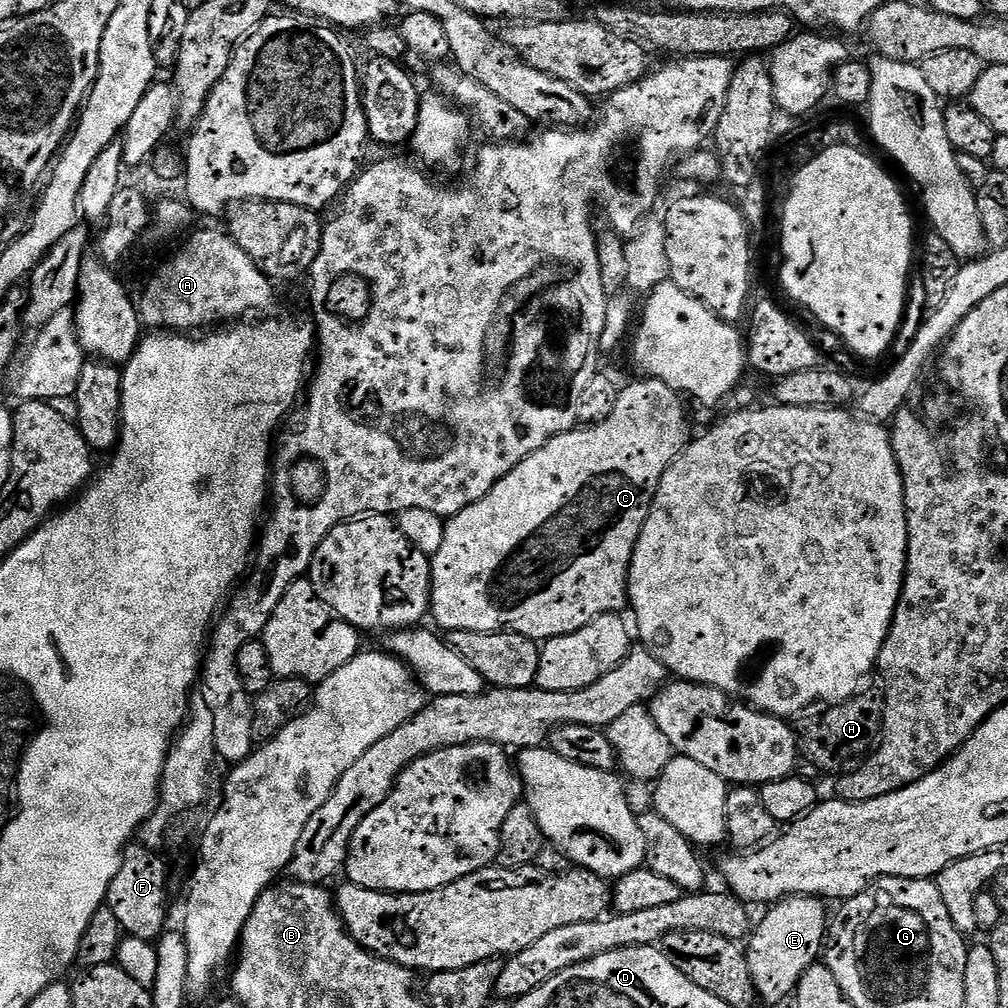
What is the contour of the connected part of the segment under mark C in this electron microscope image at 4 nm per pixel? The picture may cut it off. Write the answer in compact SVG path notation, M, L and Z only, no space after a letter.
M636 378L633 384L625 383L620 390L618 406L614 406L614 414L610 414L606 422L577 426L570 432L563 432L550 438L546 446L534 450L534 454L530 454L518 466L514 466L514 470L510 470L506 478L496 483L494 490L486 494L486 498L466 506L466 510L462 510L456 516L447 517L444 525L446 538L442 540L442 547L438 550L438 554L430 557L432 570L430 616L431 619L436 619L437 626L435 627L444 628L445 633L513 632L531 640L543 642L566 634L574 634L582 630L582 626L594 622L594 618L599 616L623 613L629 607L628 571L634 554L634 546L642 534L642 526L652 509L656 491L662 482L662 474L666 474L668 467L678 459L684 447L690 443L688 416L684 413L683 402L685 403L681 393L675 392L673 388L666 386L660 380Z

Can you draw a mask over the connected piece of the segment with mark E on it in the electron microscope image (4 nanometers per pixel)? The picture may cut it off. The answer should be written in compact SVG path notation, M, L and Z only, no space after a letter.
M787 896L785 900L778 900L771 905L765 911L768 913L761 918L760 925L757 928L755 925L746 944L746 955L756 994L761 1001L780 1004L787 996L789 999L795 993L802 974L811 964L821 959L822 949L826 944L826 933L830 927L830 912L827 912L824 907L826 907L825 901L819 896Z

